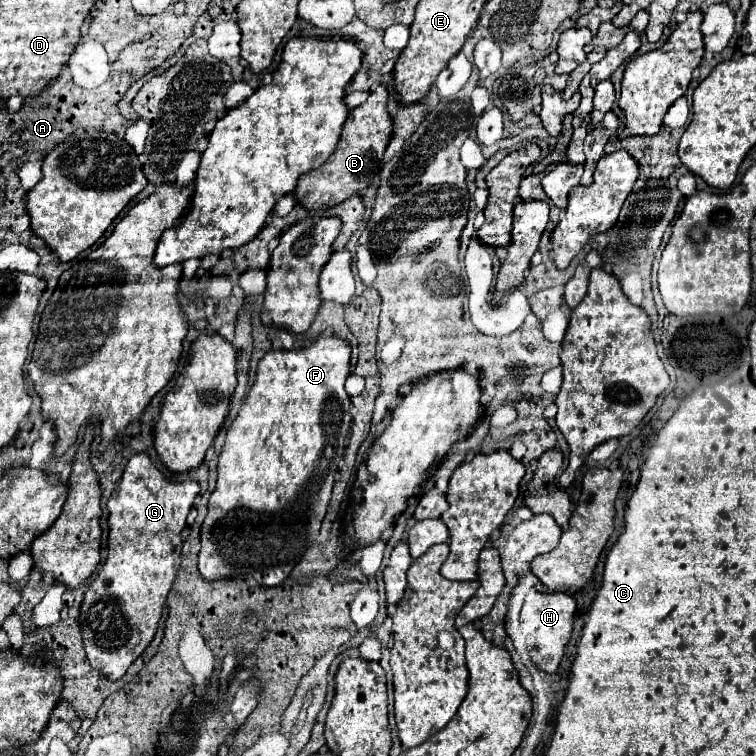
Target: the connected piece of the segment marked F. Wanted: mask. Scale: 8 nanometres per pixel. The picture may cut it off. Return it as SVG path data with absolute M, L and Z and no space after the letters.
M326 333L320 335L316 343L312 343L310 349L306 351L268 351L260 363L258 363L258 371L256 371L256 383L252 385L238 417L234 419L232 427L228 429L226 435L226 443L224 449L220 453L218 459L218 485L216 491L210 497L208 503L208 515L202 523L200 535L202 535L202 549L198 555L198 569L202 573L202 577L206 577L208 581L216 581L216 579L234 579L234 577L244 577L248 581L256 581L262 587L278 587L286 581L286 577L290 575L290 571L296 567L296 563L302 559L304 551L316 543L318 539L318 531L320 531L320 523L326 515L328 509L328 501L330 501L330 493L332 493L332 485L334 485L334 475L338 471L338 461L344 455L344 439L350 433L350 425L352 425L352 415L350 415L350 397L344 391L344 381L350 375L350 347L346 345L344 339Z

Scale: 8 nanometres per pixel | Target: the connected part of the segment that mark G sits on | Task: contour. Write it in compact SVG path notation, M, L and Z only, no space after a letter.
M138 453L128 461L120 483L116 485L112 497L108 499L108 509L110 509L108 557L84 595L78 621L90 665L100 673L106 673L106 677L112 681L120 679L126 673L126 669L134 663L134 659L138 659L154 639L166 597L180 569L180 553L182 553L180 533L186 527L188 511L198 493L200 485L196 481L172 483L164 479L164 475L152 465L146 453Z

